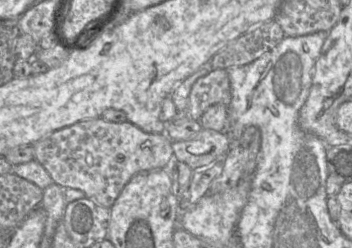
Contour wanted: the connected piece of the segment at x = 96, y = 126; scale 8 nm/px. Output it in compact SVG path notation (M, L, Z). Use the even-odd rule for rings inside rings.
M100 117L86 119L56 130L31 144L35 160L50 174L54 183L64 188L83 191L87 198L111 208L129 180L142 171L161 169L174 156L172 141L164 133L146 133L136 125L126 122L108 122Z

